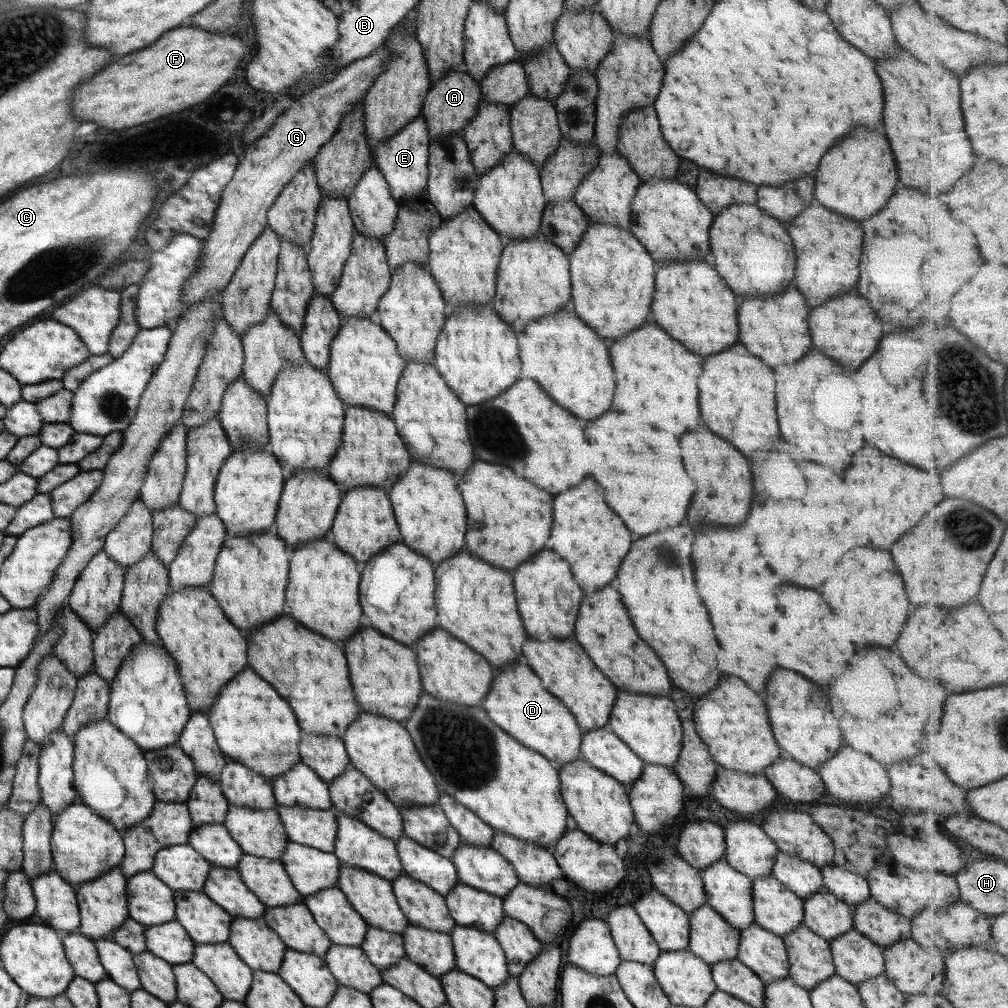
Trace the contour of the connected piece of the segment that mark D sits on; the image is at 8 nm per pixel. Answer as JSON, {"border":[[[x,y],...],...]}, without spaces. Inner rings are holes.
{"border":[[[519,662],[503,666],[490,684],[481,707],[491,722],[509,736],[513,736],[517,742],[521,742],[521,745],[529,746],[531,750],[553,762],[556,768],[581,758],[580,744],[583,732],[579,730],[575,718],[563,703],[549,692],[545,692],[539,678],[529,670],[529,666],[523,666]]]}

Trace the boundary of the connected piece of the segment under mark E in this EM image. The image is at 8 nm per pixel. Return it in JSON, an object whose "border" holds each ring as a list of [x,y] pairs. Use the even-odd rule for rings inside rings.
{"border":[[[419,113],[415,119],[402,127],[396,134],[385,139],[383,143],[377,143],[375,148],[375,164],[377,169],[383,175],[383,179],[389,185],[392,198],[402,206],[408,200],[425,193],[427,187],[427,165],[429,160],[429,136],[425,125],[423,115]]]}

